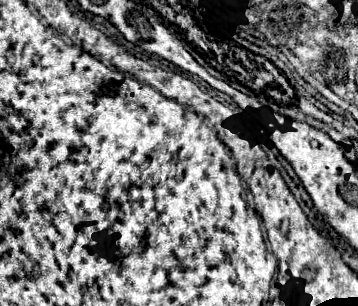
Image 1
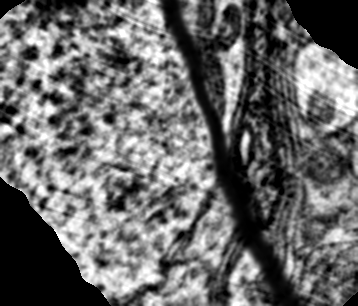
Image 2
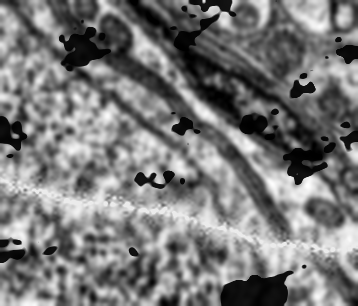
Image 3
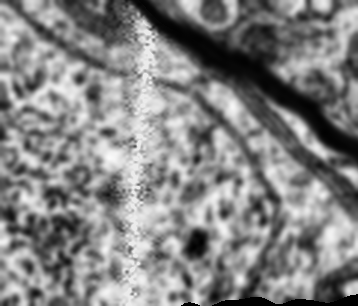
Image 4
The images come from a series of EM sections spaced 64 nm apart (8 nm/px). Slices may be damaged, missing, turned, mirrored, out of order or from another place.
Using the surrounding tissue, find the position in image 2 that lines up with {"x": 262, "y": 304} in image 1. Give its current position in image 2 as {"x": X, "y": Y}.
{"x": 120, "y": 300}

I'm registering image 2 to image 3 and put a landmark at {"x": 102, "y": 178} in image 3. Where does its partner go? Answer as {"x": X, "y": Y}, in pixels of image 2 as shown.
{"x": 155, "y": 96}

